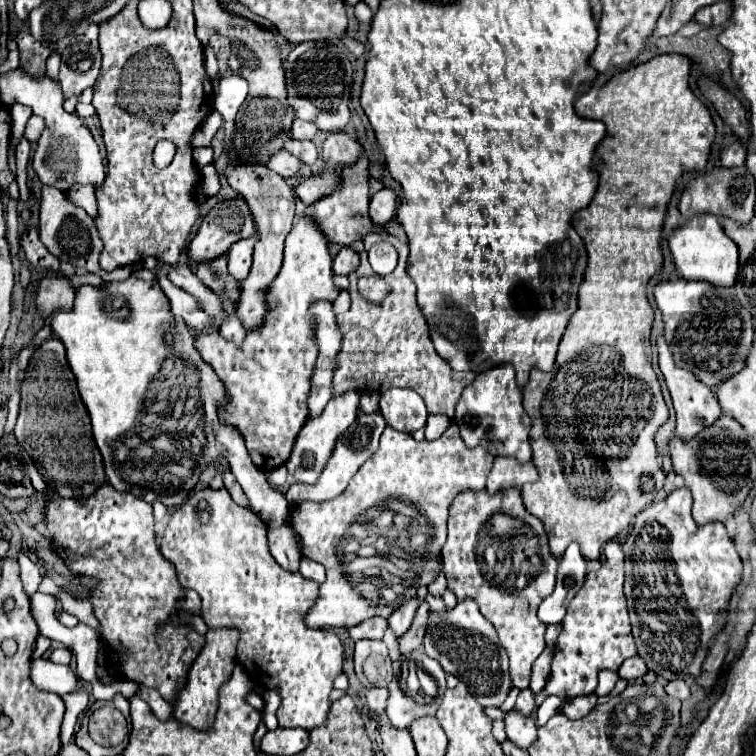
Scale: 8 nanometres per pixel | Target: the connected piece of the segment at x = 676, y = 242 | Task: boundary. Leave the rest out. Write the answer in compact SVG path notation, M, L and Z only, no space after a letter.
M703 214L687 220L685 224L677 226L669 236L669 250L673 254L675 266L683 278L689 280L707 280L721 288L733 288L739 272L739 252L733 240L723 232L719 218L713 214Z

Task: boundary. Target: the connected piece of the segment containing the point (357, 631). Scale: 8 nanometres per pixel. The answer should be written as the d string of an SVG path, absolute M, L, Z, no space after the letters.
M369 618L357 626L349 628L349 638L351 640L363 640L363 638L383 638L385 632L385 618Z

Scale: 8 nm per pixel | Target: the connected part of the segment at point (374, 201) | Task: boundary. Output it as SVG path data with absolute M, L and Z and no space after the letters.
M381 188L369 202L369 216L375 226L385 226L397 210L397 196L391 188Z

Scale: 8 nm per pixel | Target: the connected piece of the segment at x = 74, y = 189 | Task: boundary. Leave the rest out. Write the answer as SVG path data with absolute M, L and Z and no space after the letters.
M73 184L67 190L69 202L79 202L79 206L91 216L97 216L97 200L95 200L95 188L91 184Z

